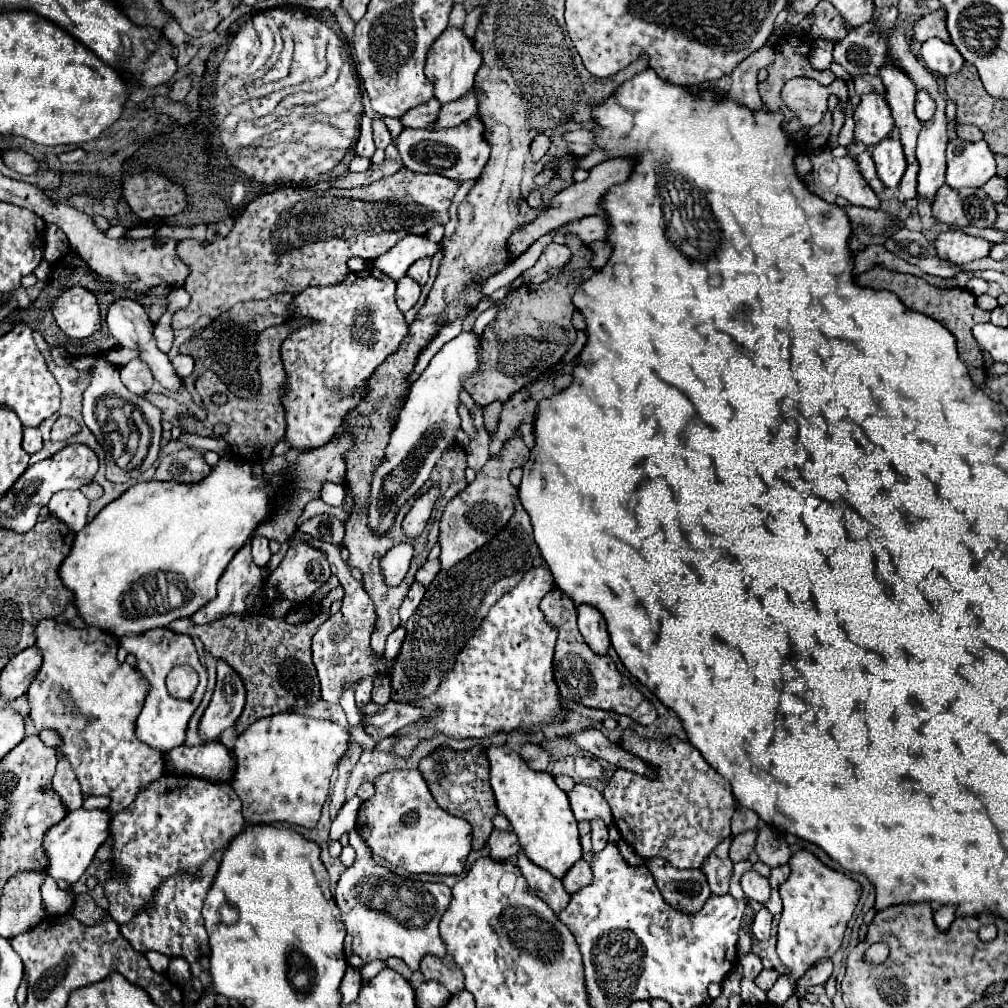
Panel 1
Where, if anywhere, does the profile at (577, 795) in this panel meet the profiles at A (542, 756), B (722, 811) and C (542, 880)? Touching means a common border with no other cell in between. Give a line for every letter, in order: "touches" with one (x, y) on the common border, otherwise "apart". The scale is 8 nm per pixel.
A: apart
B: touches (609, 807)
C: apart

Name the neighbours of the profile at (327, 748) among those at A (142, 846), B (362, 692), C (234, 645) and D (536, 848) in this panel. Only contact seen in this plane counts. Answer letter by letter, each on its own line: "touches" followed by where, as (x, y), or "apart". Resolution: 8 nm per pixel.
A: touches (236, 793)
B: apart
C: touches (267, 715)
D: apart

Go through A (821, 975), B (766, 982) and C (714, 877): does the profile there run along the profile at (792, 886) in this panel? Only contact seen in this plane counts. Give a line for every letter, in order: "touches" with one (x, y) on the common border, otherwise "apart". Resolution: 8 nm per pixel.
A: touches (813, 965)
B: touches (773, 984)
C: apart

